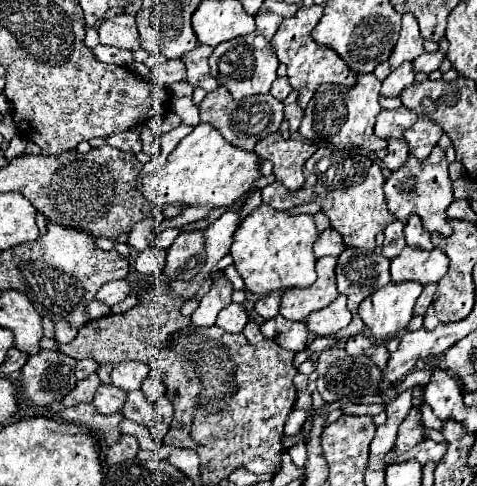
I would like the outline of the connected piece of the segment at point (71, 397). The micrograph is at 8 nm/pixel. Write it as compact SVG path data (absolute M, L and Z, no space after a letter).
M93 373L93 375L89 375L87 379L83 379L83 381L79 381L79 383L75 385L75 389L63 399L63 405L65 405L65 407L75 407L75 405L81 403L81 401L91 403L93 397L95 397L97 387L99 387L99 377L97 377L97 373Z

